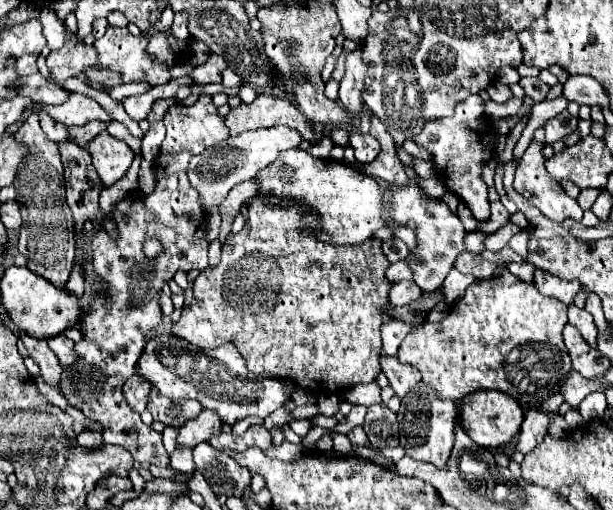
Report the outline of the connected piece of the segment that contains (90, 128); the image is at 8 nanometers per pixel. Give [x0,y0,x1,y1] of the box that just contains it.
[68,121,106,141]

